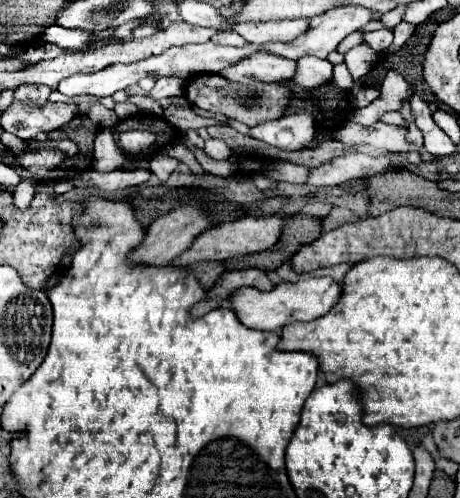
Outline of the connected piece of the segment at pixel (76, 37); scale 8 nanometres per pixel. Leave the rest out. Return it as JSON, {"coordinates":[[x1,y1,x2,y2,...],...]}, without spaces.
{"coordinates":[[51,25,43,33,43,41,53,43,61,49,79,49,85,43,91,43,91,39,105,39,113,33,115,29,105,29,105,31,85,31,85,29,65,29,61,25]]}

